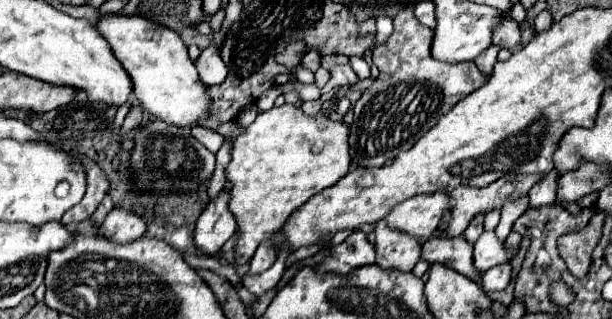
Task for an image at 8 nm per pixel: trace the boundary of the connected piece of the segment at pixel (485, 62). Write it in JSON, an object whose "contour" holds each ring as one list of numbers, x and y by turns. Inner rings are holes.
{"contour":[[492,45,486,53,480,53,480,55,474,59,476,67,478,67,484,75,490,75,490,73,492,73,492,67,494,67,494,63,496,63,498,51,500,51,500,45]]}

